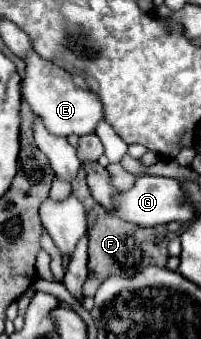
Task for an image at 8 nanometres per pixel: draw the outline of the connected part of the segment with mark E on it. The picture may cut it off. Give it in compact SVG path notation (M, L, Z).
M32 50L28 52L24 62L26 62L26 70L22 80L22 96L30 104L32 112L42 118L44 126L56 136L70 136L70 134L84 136L94 132L96 124L104 118L100 98L90 90L78 88L66 70L62 70L54 62L40 58Z

